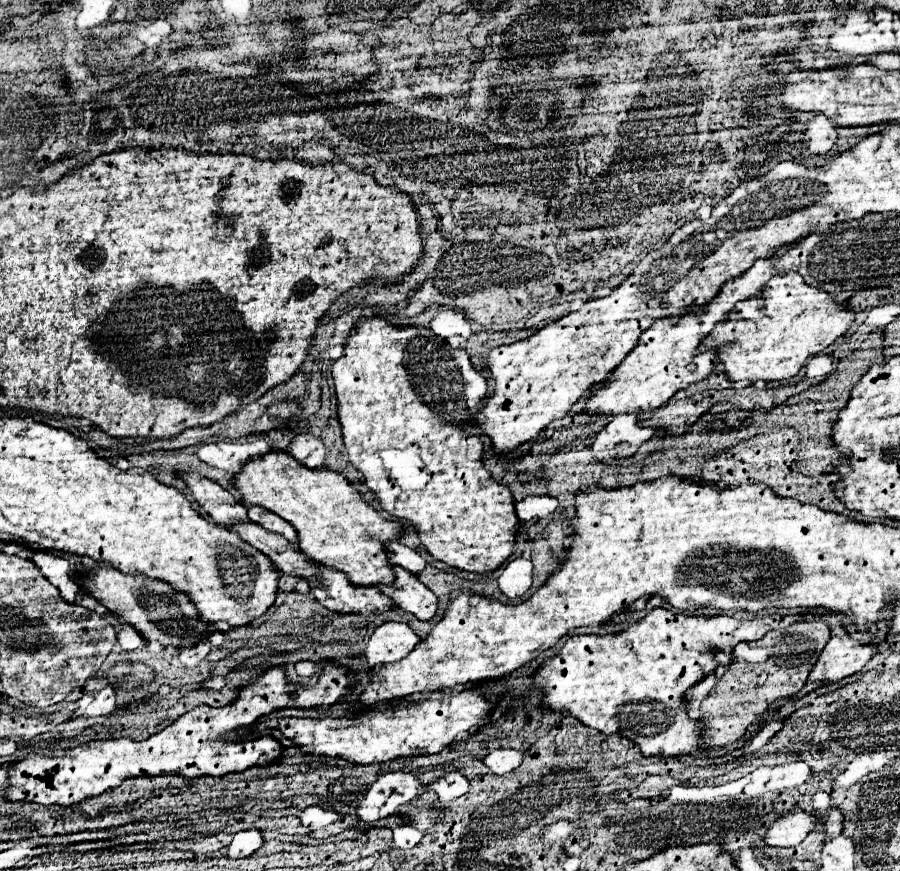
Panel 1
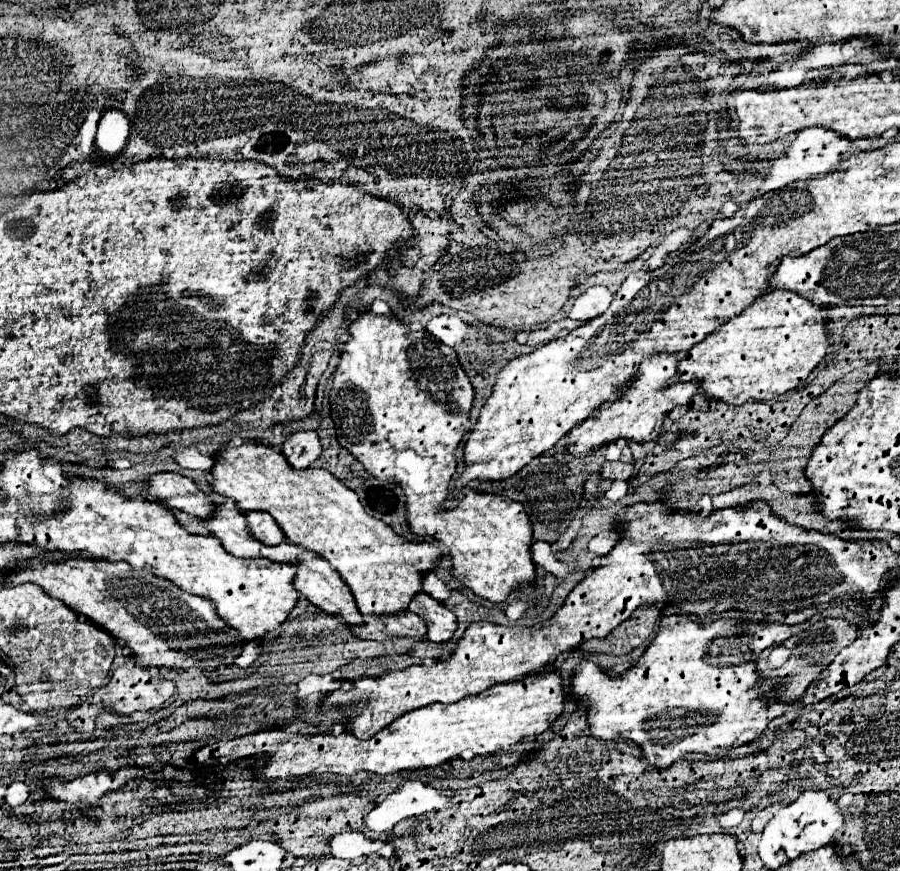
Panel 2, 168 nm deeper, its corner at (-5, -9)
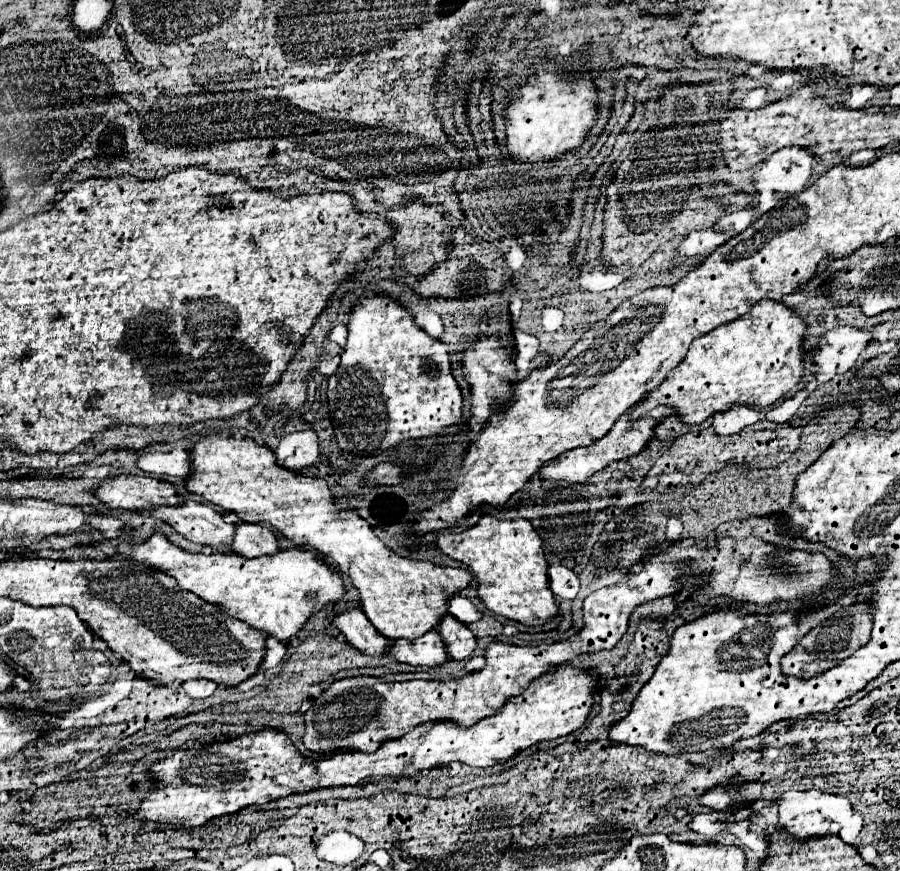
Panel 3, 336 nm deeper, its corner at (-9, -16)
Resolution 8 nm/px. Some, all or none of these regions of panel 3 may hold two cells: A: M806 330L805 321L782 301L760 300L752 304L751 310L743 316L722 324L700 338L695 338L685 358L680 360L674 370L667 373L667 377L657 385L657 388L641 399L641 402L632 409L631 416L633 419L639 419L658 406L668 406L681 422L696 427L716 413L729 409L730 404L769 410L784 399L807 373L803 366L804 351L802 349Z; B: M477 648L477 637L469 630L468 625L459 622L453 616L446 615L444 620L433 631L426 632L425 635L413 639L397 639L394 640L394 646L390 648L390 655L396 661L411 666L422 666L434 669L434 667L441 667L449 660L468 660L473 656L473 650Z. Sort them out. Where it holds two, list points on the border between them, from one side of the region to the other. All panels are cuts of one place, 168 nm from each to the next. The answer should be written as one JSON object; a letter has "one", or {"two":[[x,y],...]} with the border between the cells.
{"A":"one","B":{"two":[[437,628],[446,652],[450,657]]}}

